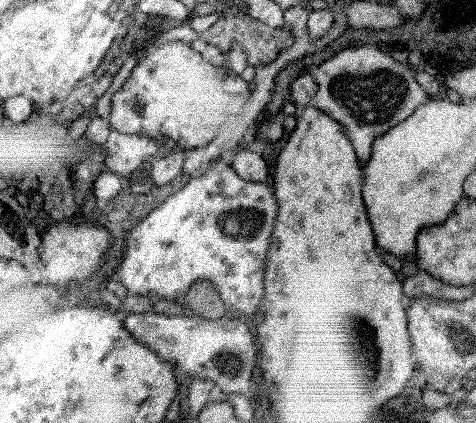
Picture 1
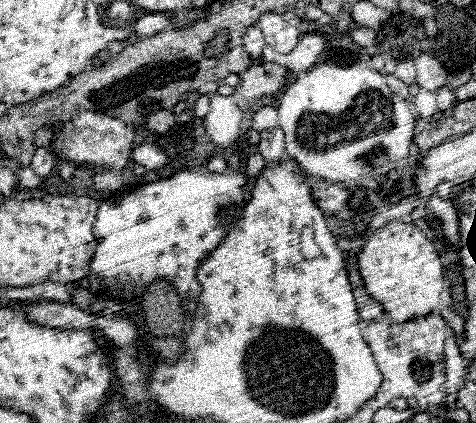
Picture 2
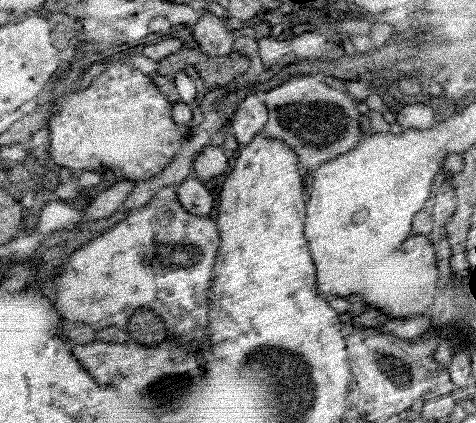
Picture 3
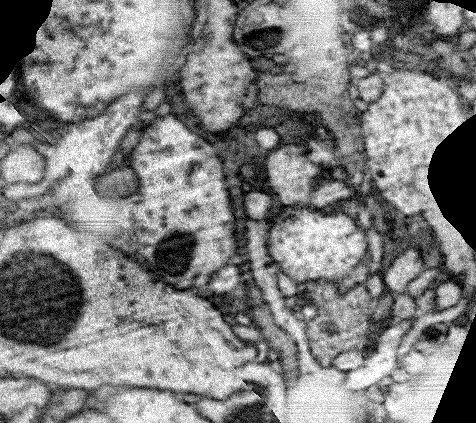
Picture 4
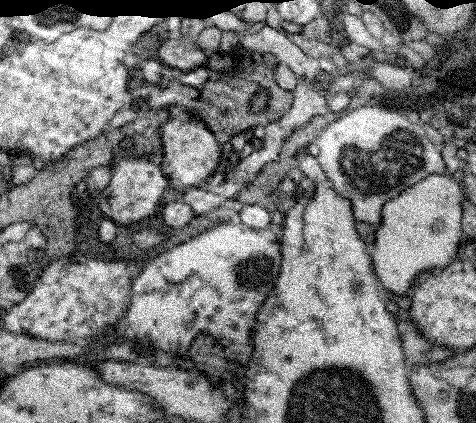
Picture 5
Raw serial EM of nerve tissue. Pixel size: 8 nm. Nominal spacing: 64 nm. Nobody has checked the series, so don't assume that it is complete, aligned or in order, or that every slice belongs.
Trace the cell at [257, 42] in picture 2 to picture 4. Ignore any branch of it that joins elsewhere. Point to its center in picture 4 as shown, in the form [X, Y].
[351, 359]

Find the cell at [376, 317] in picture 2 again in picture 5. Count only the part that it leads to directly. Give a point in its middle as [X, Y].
[418, 351]

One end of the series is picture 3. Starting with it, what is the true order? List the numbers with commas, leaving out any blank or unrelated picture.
3, 1, 4, 5, 2

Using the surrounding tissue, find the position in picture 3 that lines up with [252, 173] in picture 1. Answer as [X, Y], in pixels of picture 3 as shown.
[198, 205]

